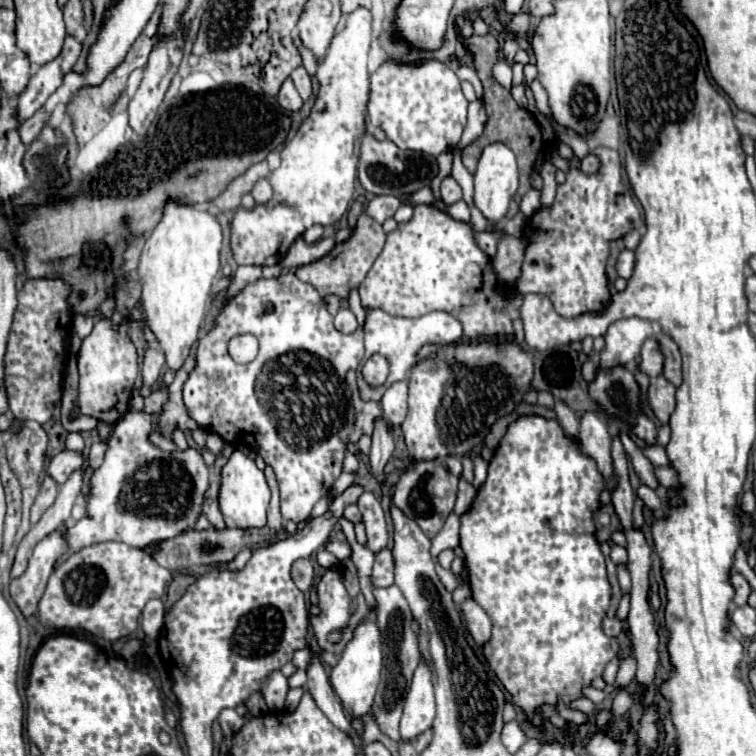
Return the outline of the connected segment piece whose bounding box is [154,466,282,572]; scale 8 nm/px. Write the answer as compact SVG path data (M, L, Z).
M266 466L264 470L266 474L266 482L270 486L270 492L272 492L272 498L270 498L270 506L268 506L268 522L264 528L252 528L252 530L240 530L240 528L224 528L224 530L218 530L218 528L208 528L208 530L186 530L182 534L178 534L176 538L170 538L170 540L164 540L160 550L156 552L156 562L164 568L168 568L170 572L184 572L186 568L192 568L192 566L222 566L222 564L228 564L236 558L236 554L244 548L244 546L250 546L250 544L258 544L258 542L270 542L278 530L282 528L282 516L280 516L280 506L278 506L278 484L276 484L276 478L274 478L274 472L270 466Z

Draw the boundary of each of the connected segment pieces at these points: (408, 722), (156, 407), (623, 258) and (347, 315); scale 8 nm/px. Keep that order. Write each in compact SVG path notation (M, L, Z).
M424 658L414 672L412 686L406 694L404 714L400 722L400 736L402 740L414 740L420 732L432 726L434 720L434 690L432 690L432 668Z
M154 390L146 400L144 400L144 412L146 414L158 414L160 412L160 406L166 402L168 398L168 392L166 390Z
M622 250L618 260L616 260L616 274L624 280L628 280L632 276L632 270L636 266L636 256L632 250Z
M342 308L342 310L338 310L338 314L336 314L336 318L334 318L334 326L336 326L336 330L340 330L342 334L352 334L352 332L358 328L356 316L354 316L350 310Z

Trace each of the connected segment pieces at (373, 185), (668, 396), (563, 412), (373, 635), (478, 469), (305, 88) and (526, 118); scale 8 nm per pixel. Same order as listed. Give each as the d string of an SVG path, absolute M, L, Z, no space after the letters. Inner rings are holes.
M364 130L360 142L360 162L358 162L358 182L366 194L390 194L400 196L412 190L420 190L422 186L430 184L438 172L436 158L430 154L420 154L414 150L400 150L394 142L378 140L372 132Z
M656 376L650 380L648 394L646 394L648 404L650 404L650 410L660 420L662 426L670 420L670 416L674 412L674 406L676 406L674 390L676 390L676 386L672 386L664 376Z
M556 402L554 410L556 410L556 420L564 428L566 436L572 438L572 440L576 440L578 438L578 428L580 428L580 420L576 418L576 414L564 402Z
M368 614L368 618L356 628L354 640L350 640L334 666L330 674L330 684L338 698L342 700L342 706L350 718L360 718L372 712L372 702L376 696L376 688L380 682L380 668L382 668L382 644L380 644L380 632L376 628L376 614Z
M476 458L474 460L474 488L476 490L480 490L480 486L484 484L486 474L488 474L488 462L482 458Z
M296 68L294 72L292 72L292 82L294 82L294 86L296 86L296 90L300 92L300 96L302 96L302 100L308 100L310 96L312 96L312 80L310 80L310 76L308 76L308 72L304 70L304 68Z
M494 78L484 80L484 88L486 88L484 106L486 106L486 112L488 112L488 122L486 122L486 128L484 128L482 136L462 150L462 162L464 162L464 166L466 166L470 172L474 172L474 170L476 170L476 164L478 164L478 158L480 158L480 152L482 152L482 148L486 146L486 142L488 142L488 140L504 140L504 144L508 144L508 146L512 148L512 152L516 154L516 158L518 158L520 188L518 188L518 194L514 196L514 200L520 202L522 196L530 190L530 172L536 168L538 158L546 152L546 142L544 142L544 138L542 138L540 126L536 124L534 116L532 116L528 110L520 108L520 106L514 102L510 90L504 90Z

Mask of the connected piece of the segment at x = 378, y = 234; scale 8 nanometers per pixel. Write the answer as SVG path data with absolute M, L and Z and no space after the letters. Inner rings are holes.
M362 214L358 218L358 224L352 232L352 236L342 242L342 244L336 244L324 258L312 262L312 264L306 264L306 266L300 266L296 270L296 276L302 280L302 282L308 282L312 284L318 294L322 296L322 292L332 292L336 294L338 298L342 300L348 300L352 288L358 288L360 282L366 278L368 270L372 268L374 260L378 258L378 254L382 252L384 248L384 242L386 242L386 232L382 230L382 226L378 222L374 222L370 216Z

